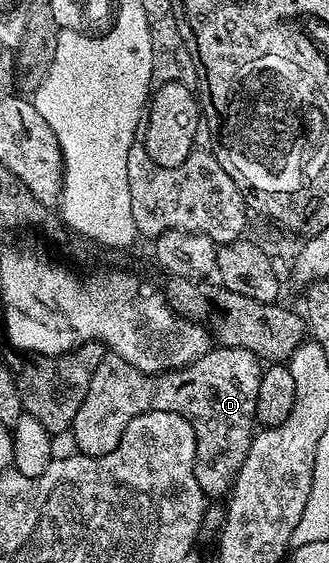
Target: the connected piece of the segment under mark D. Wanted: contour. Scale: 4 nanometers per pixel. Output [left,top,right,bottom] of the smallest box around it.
[70,347,263,494]

